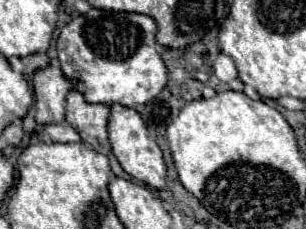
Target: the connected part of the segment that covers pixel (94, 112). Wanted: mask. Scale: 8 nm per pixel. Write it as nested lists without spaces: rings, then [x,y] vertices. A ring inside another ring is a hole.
[[[75,89],[67,95],[65,119],[79,133],[83,143],[89,143],[93,149],[107,147],[107,105],[91,105],[85,103],[83,95]]]

